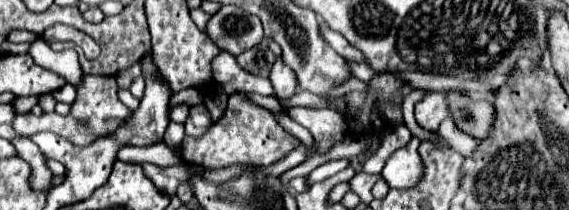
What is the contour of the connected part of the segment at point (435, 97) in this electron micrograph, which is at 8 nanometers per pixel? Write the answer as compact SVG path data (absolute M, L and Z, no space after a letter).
M446 91L428 93L420 103L416 103L416 121L422 129L436 133L440 123L448 117L446 113Z

